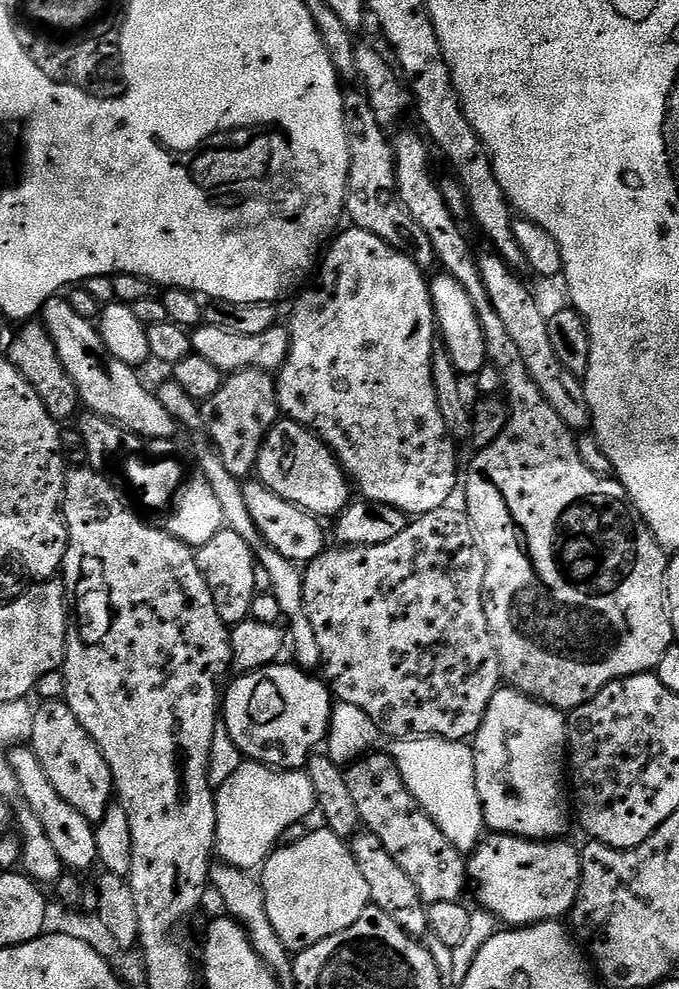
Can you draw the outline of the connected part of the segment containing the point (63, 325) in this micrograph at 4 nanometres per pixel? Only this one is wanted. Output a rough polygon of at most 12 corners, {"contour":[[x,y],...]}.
{"contour":[[64,298],[44,304],[80,404],[141,438],[176,419]]}

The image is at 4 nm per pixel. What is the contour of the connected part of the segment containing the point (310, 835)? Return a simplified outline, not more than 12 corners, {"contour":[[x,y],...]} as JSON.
{"contour":[[309,831],[264,861],[292,954],[354,926],[370,886],[351,847]]}

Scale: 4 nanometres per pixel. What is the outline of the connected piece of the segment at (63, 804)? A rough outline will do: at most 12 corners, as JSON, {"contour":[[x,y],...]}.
{"contour":[[31,747],[8,753],[20,798],[63,867],[97,863],[93,821],[54,790]]}

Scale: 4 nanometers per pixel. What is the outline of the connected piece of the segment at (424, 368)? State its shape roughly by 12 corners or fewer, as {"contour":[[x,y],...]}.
{"contour":[[355,226],[276,398],[363,499],[451,501],[425,273]]}

